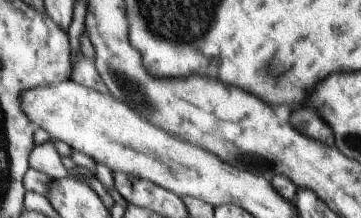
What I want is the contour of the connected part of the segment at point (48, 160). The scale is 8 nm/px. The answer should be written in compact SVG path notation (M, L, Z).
M48 140L46 143L34 146L34 149L30 152L30 157L28 157L28 164L30 168L46 174L52 180L69 177L84 182L82 179L83 174L73 176L69 169L60 162L60 157L54 142Z

